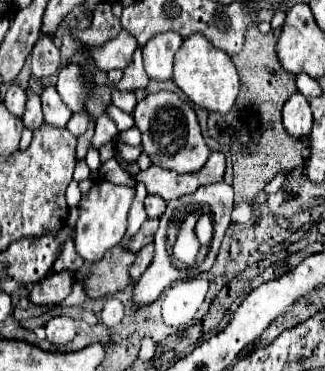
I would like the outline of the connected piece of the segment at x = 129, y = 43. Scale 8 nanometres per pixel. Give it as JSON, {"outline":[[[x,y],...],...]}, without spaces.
{"outline":[[[120,32],[116,40],[110,40],[110,44],[104,44],[104,48],[90,48],[94,64],[102,70],[126,70],[126,66],[132,60],[134,50],[138,48],[136,40],[128,36],[128,32]]]}

